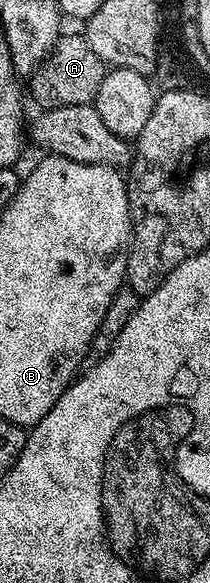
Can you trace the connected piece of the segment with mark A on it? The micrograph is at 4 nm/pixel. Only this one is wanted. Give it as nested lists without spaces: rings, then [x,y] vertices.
[[[62,35],[59,36],[46,58],[39,63],[38,68],[29,74],[28,93],[29,96],[31,93],[39,101],[39,106],[47,109],[69,105],[88,105],[93,102],[96,91],[100,91],[100,83],[106,72],[108,72],[107,66],[100,59],[100,55],[96,55],[96,51],[88,47],[85,36]]]

